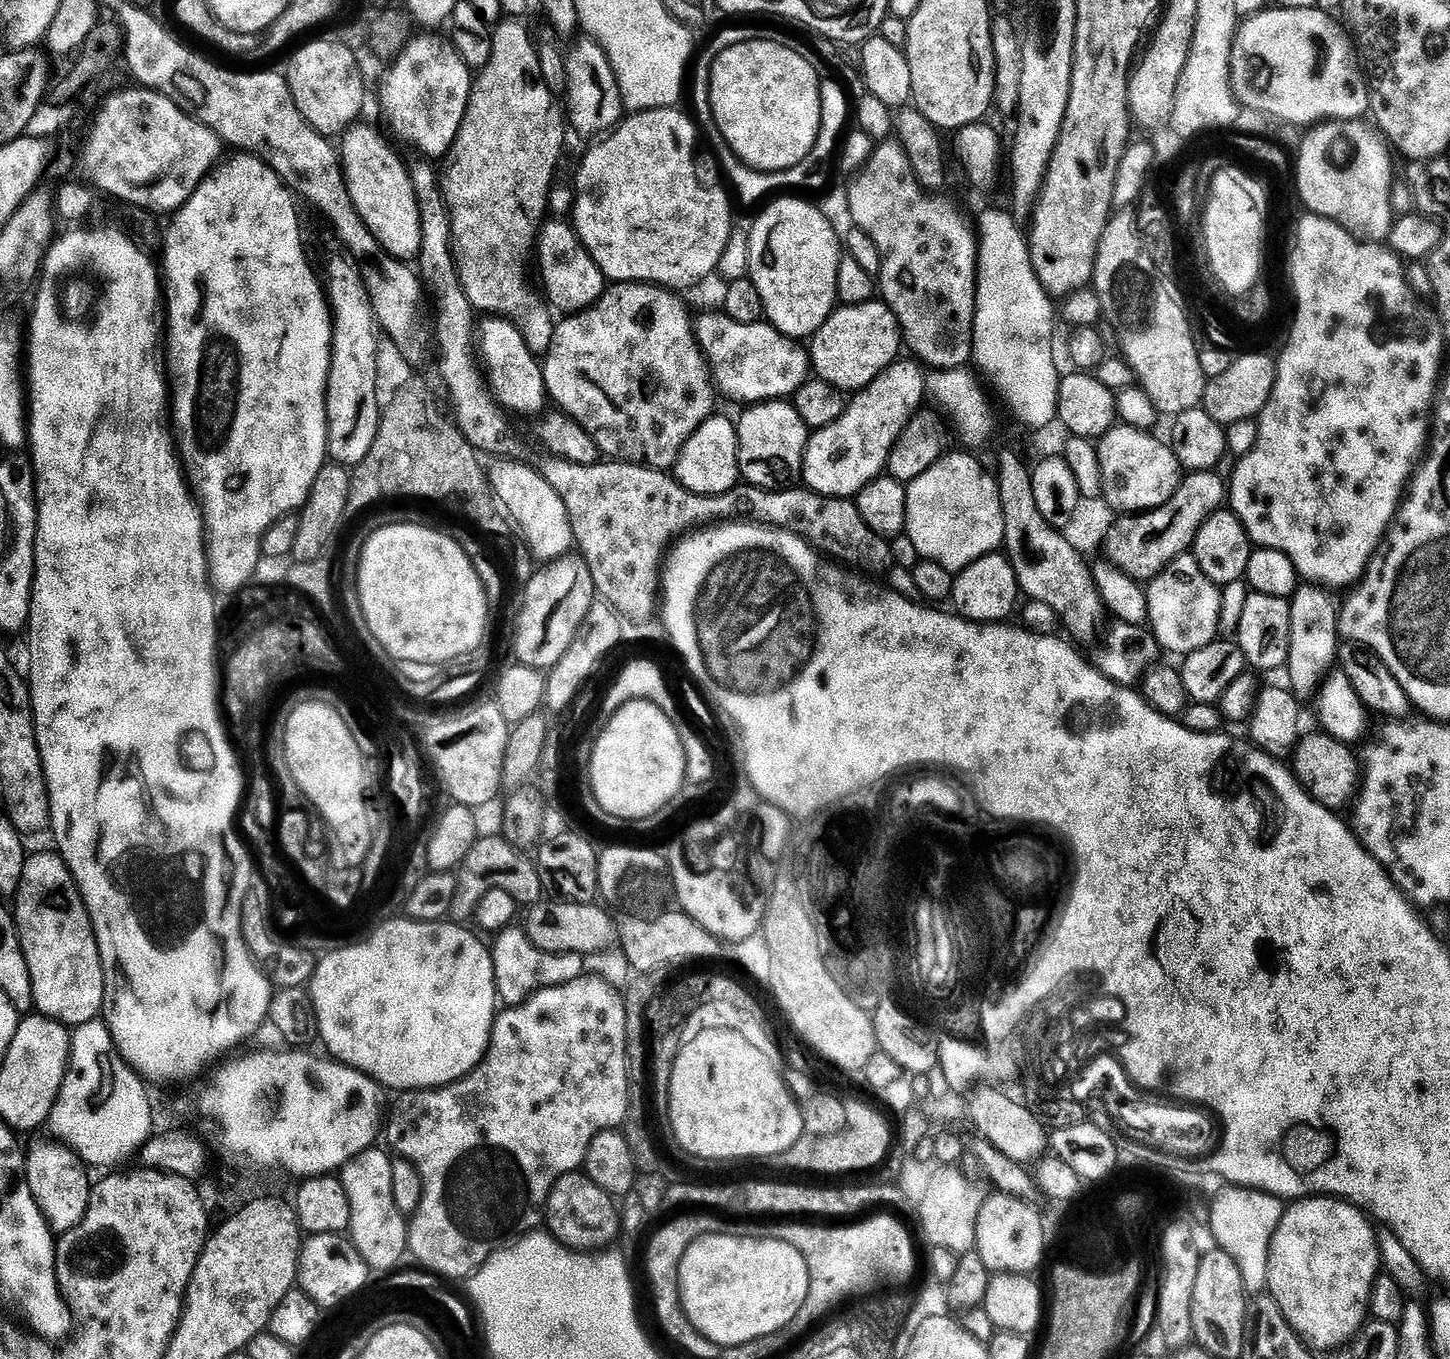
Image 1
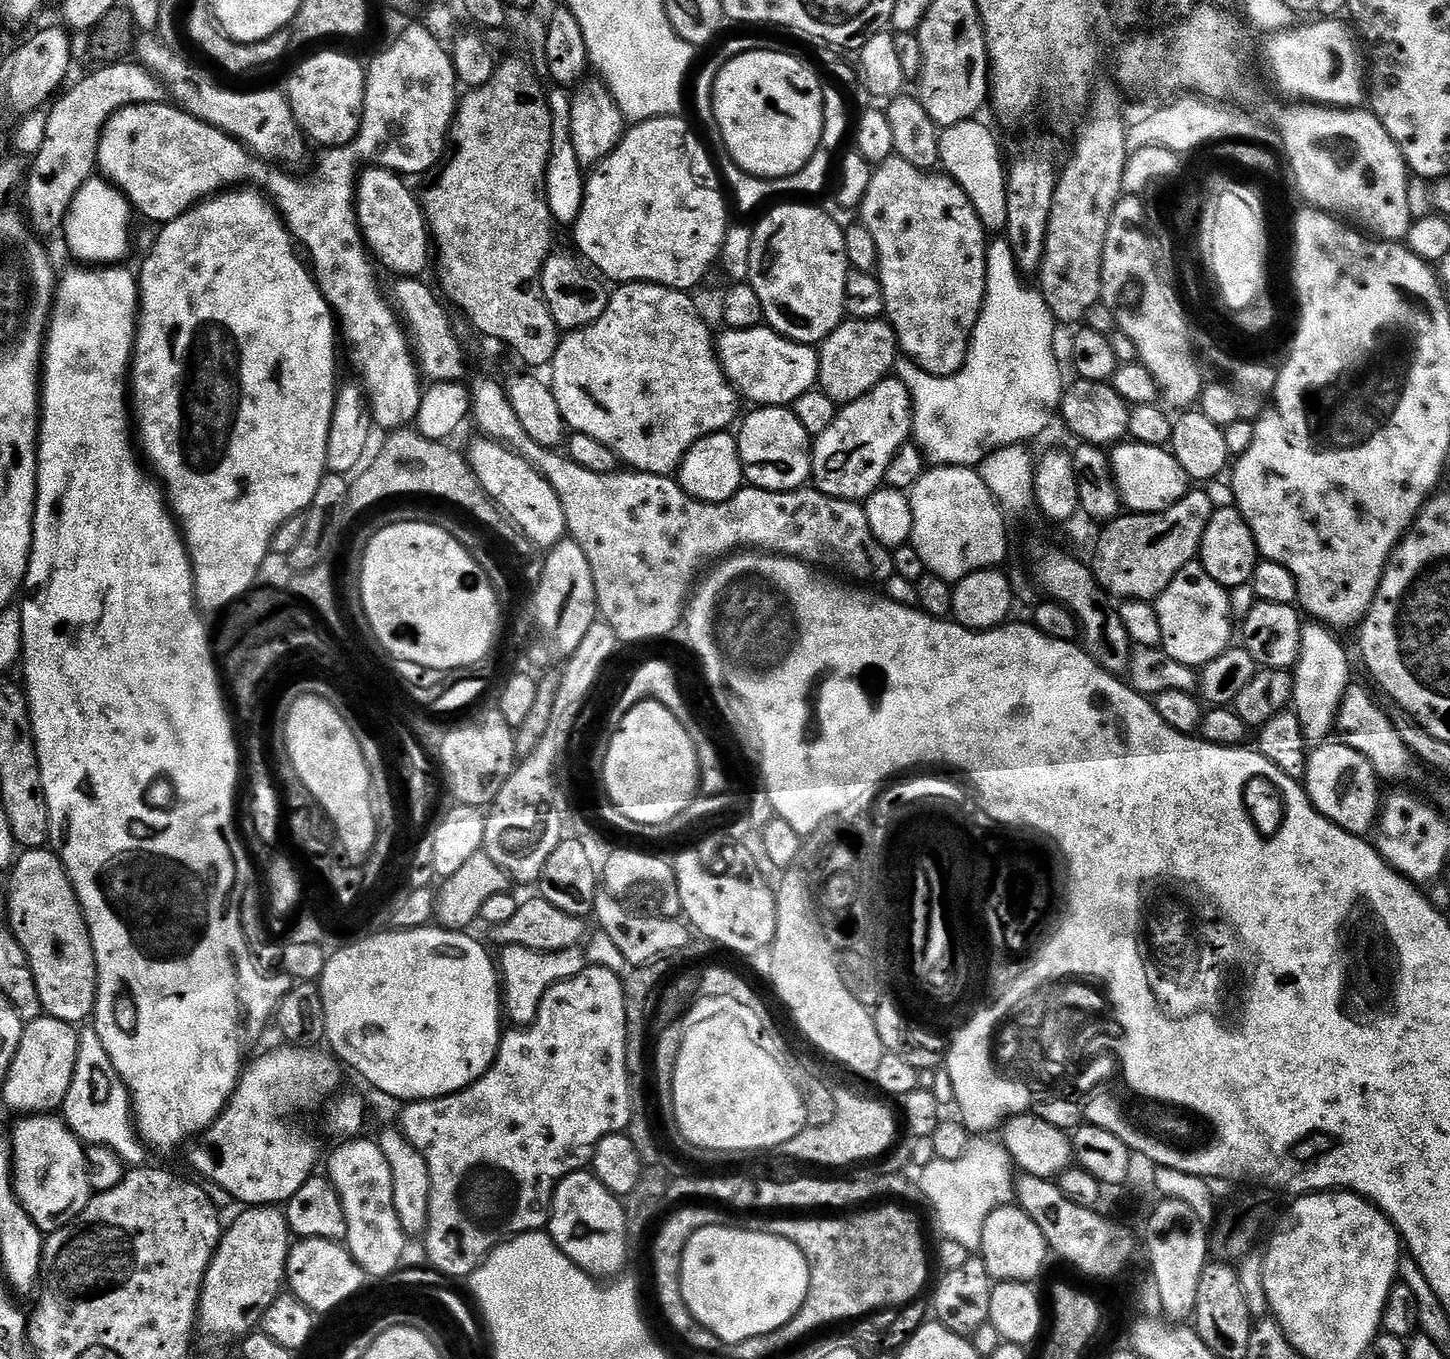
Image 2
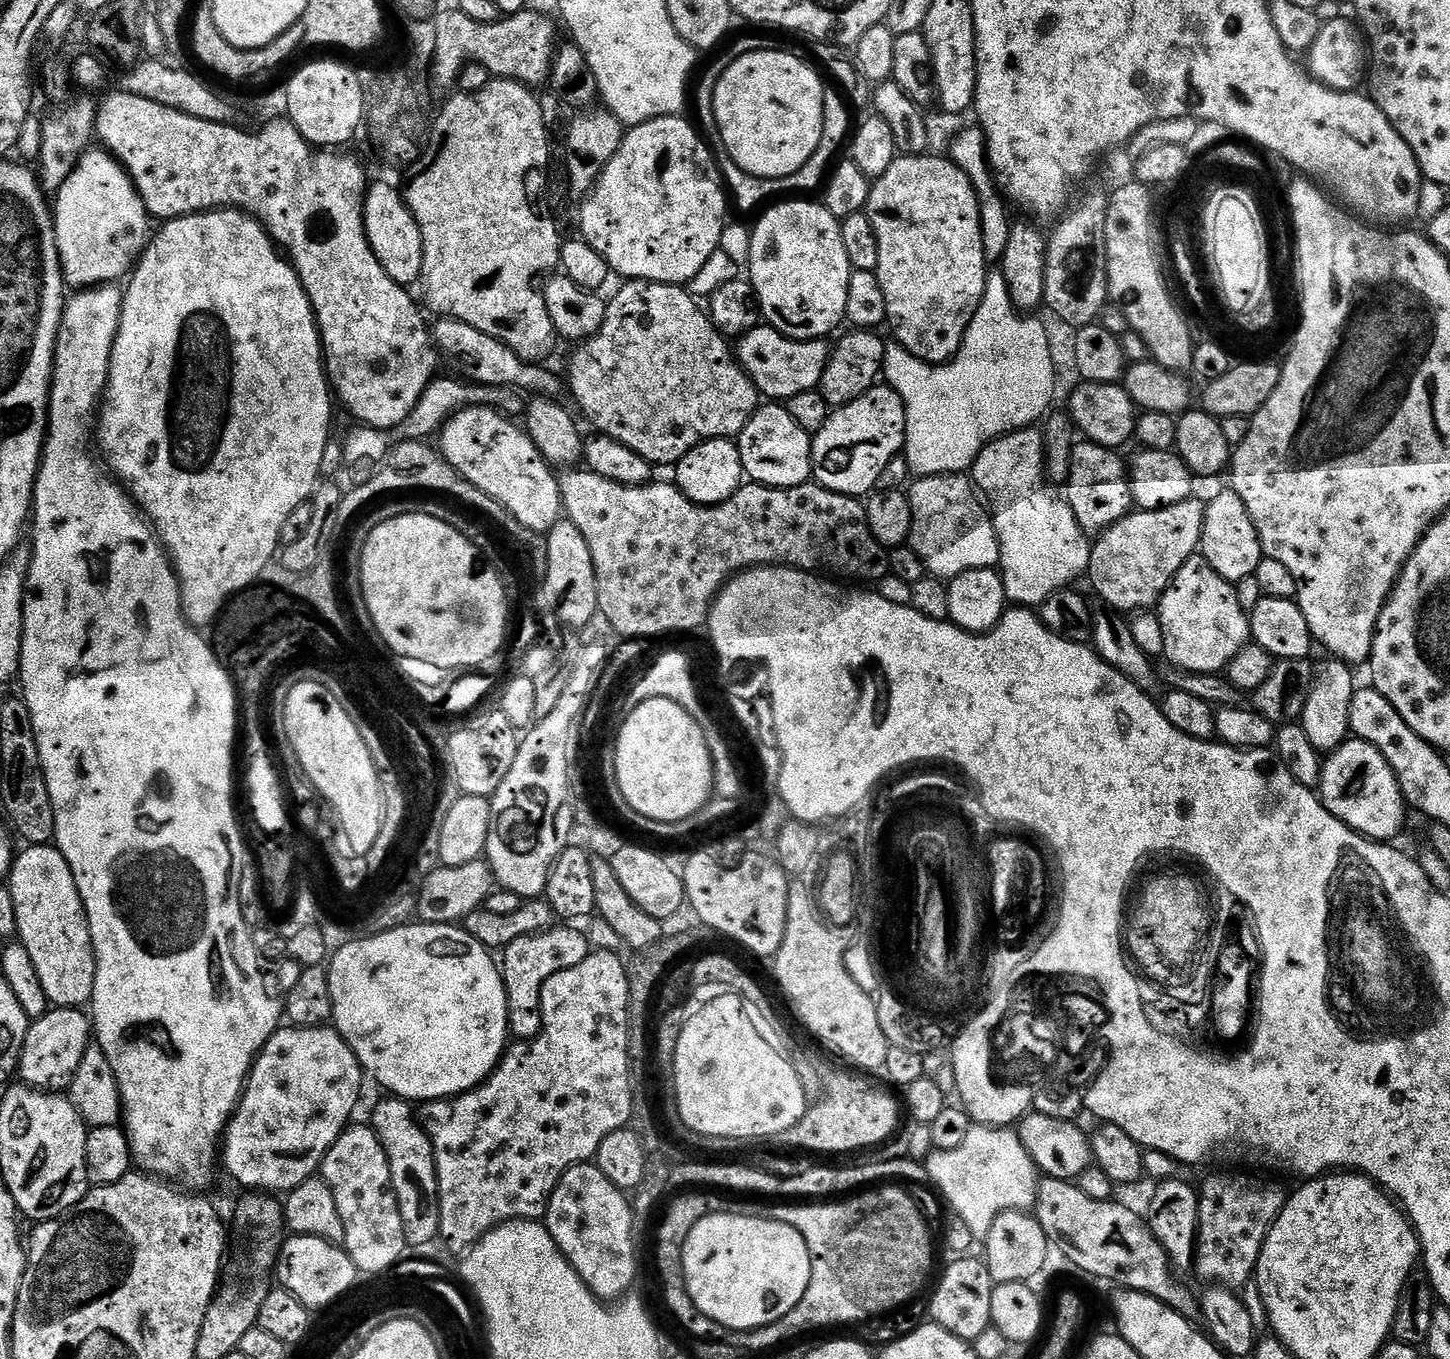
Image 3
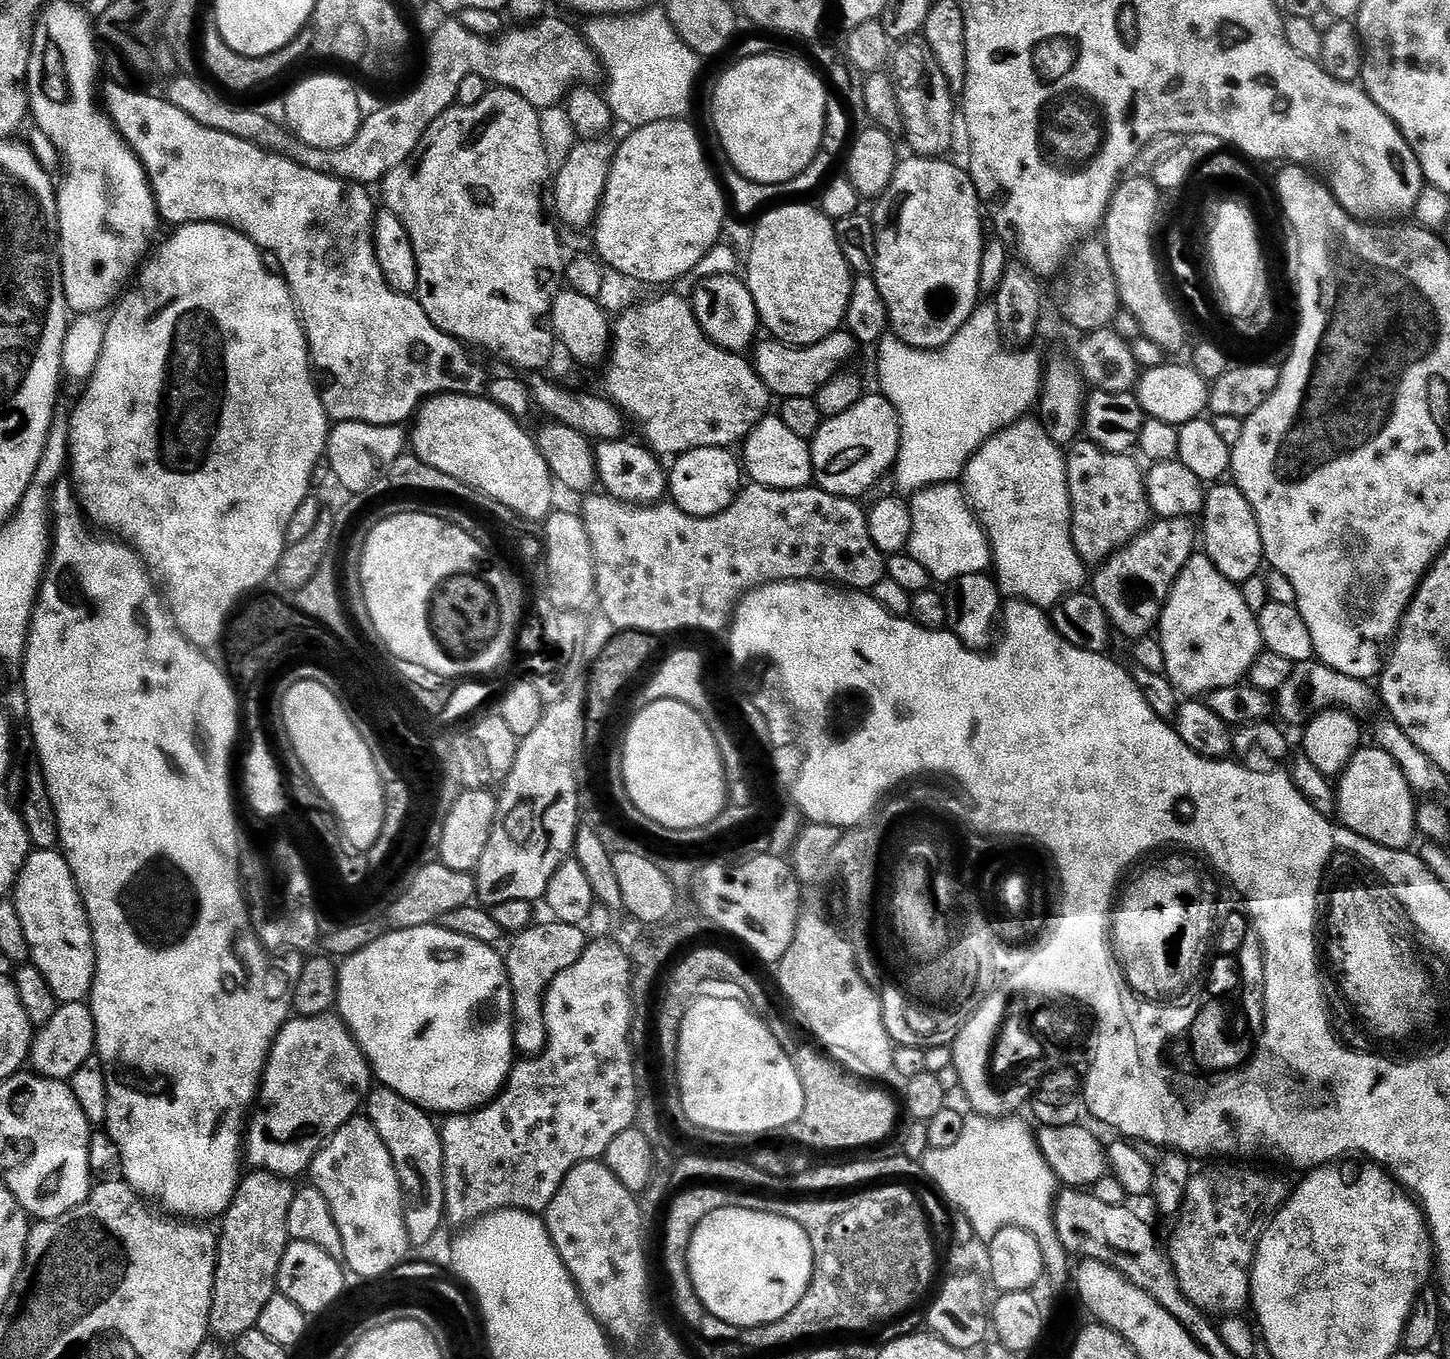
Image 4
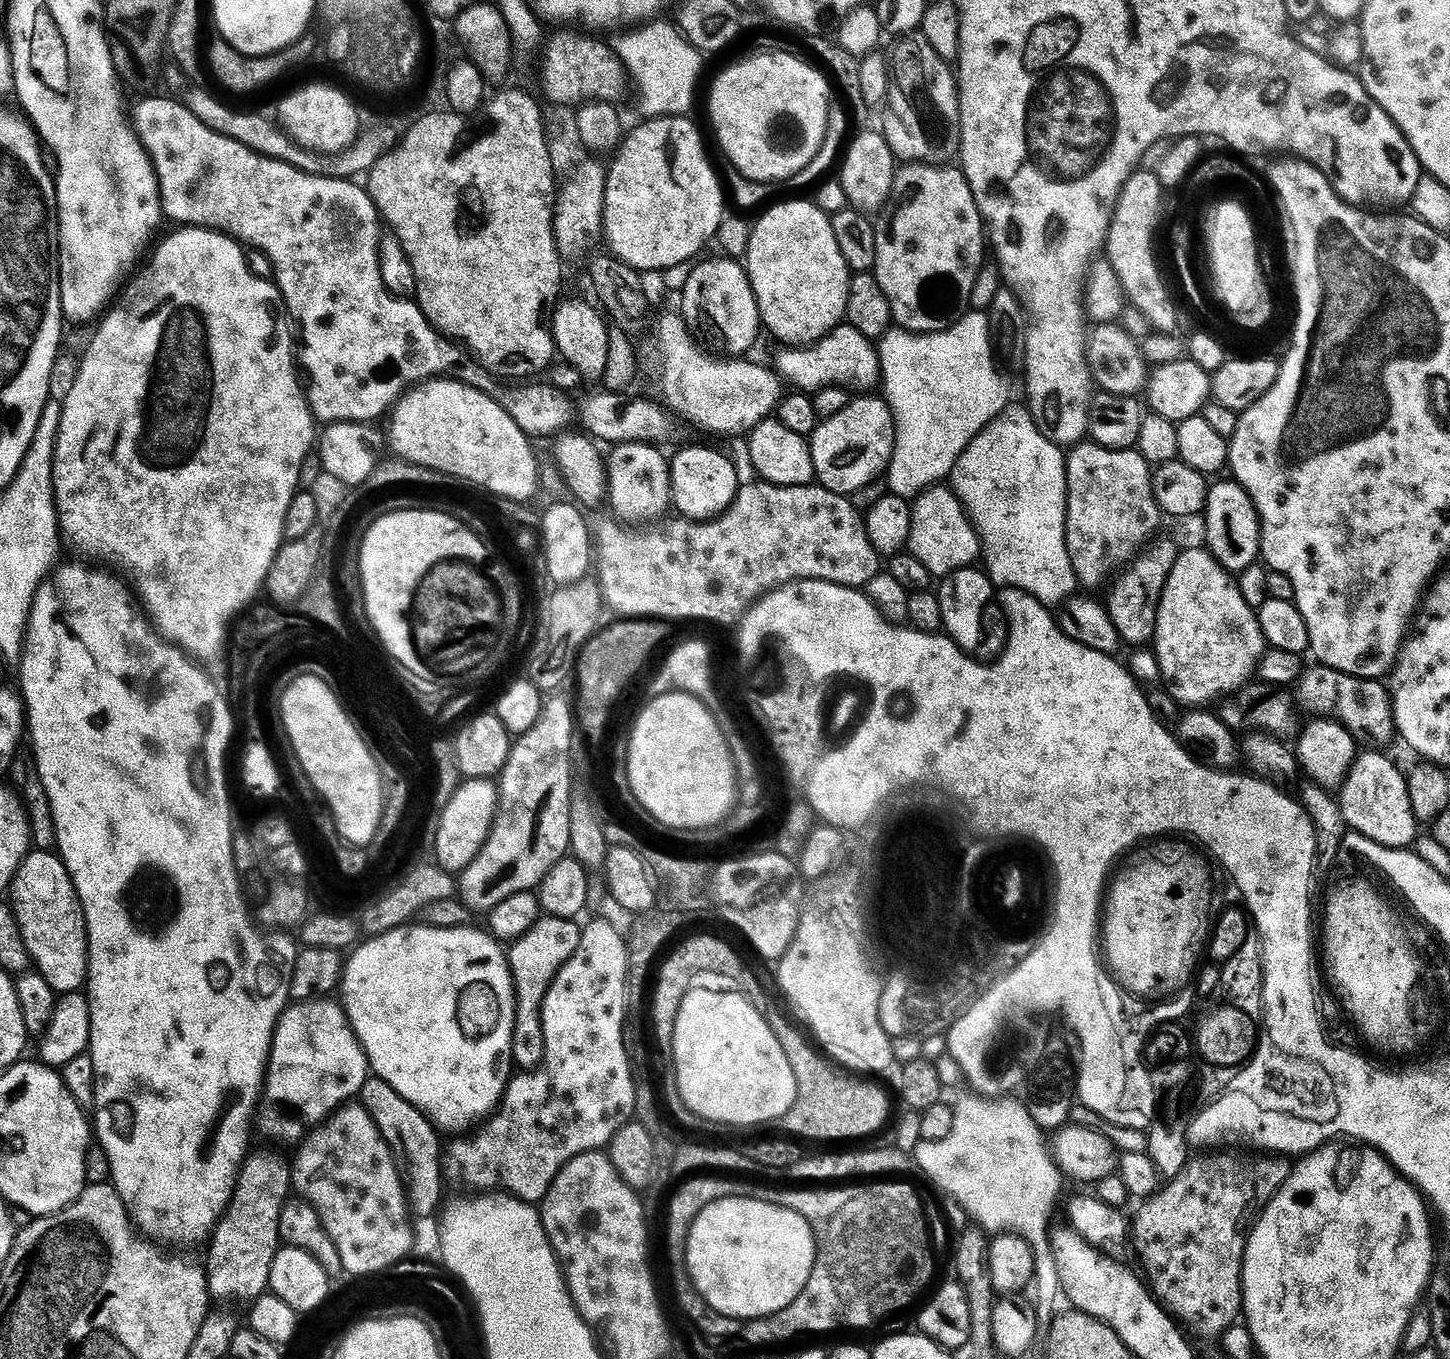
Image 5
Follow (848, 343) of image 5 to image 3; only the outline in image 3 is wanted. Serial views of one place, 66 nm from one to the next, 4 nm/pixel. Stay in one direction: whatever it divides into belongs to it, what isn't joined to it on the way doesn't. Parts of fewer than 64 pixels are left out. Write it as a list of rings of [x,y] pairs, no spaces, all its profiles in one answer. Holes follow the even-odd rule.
[[[771,326],[753,328],[739,337],[737,344],[740,345],[735,345],[734,352],[740,367],[756,383],[761,397],[772,402],[787,402],[794,394],[819,389],[830,355],[824,340],[792,340]]]

